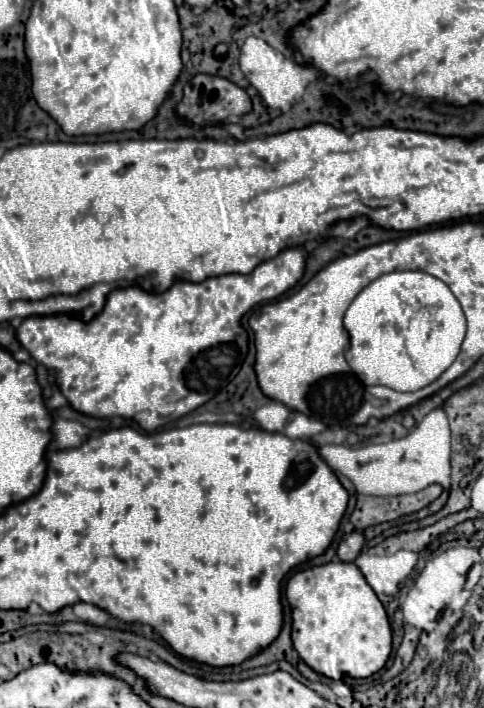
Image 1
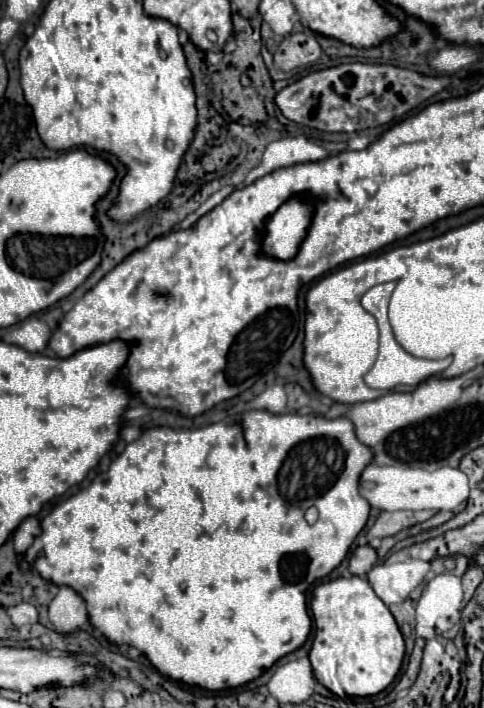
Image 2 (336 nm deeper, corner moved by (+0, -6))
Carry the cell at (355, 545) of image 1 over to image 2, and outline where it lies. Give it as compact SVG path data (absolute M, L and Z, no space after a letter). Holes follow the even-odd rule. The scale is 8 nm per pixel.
M358 546L352 556L350 556L350 562L348 562L348 570L356 576L366 576L366 572L376 564L378 556L376 556L376 550L370 548L370 546Z

